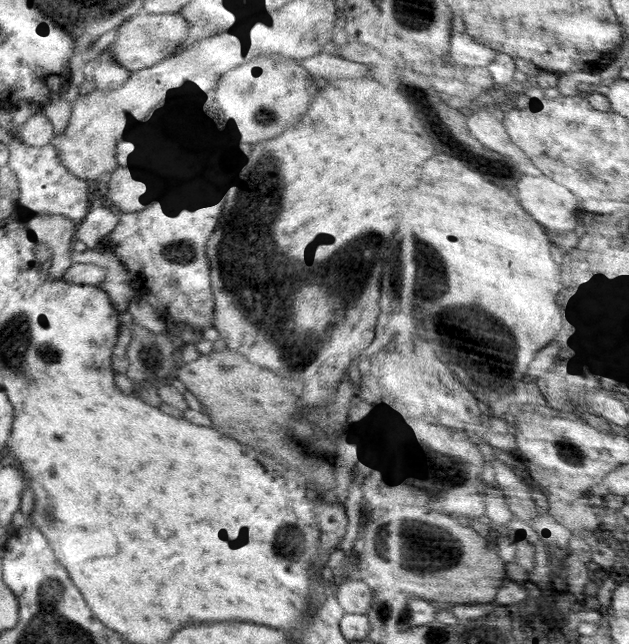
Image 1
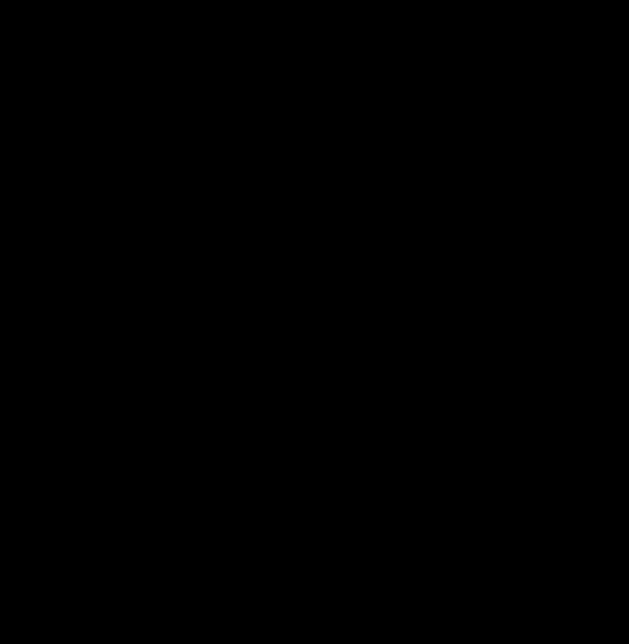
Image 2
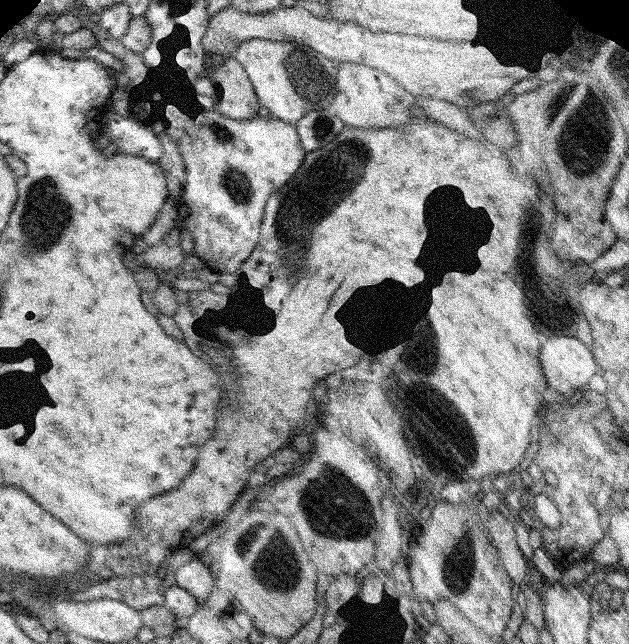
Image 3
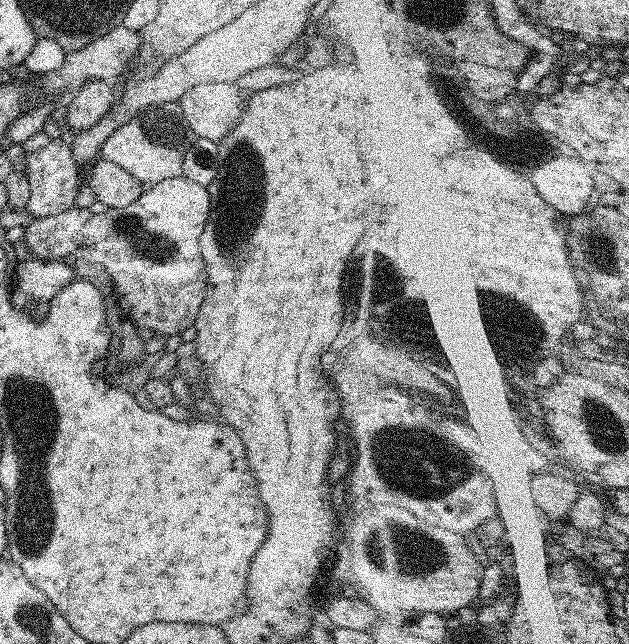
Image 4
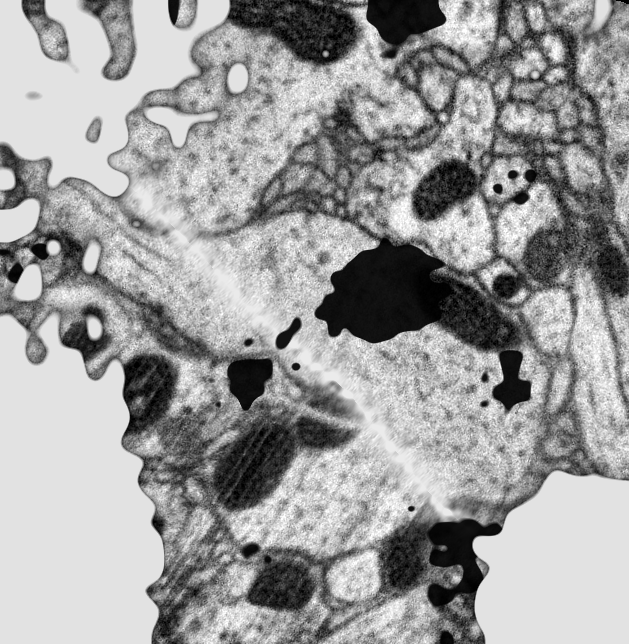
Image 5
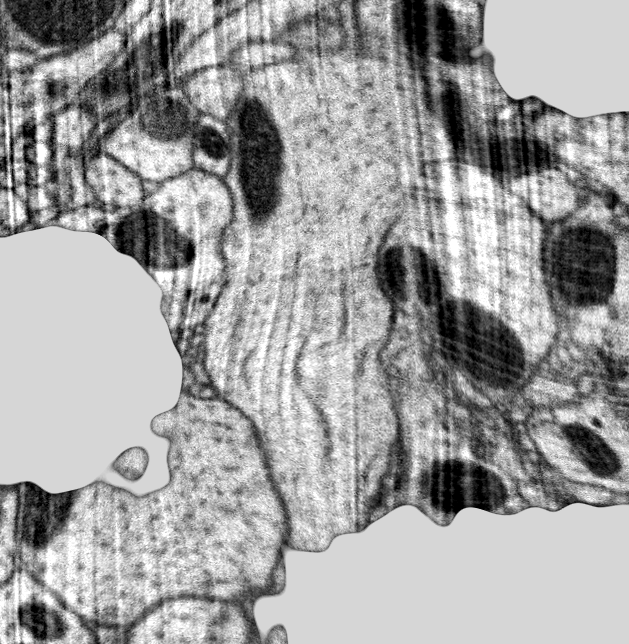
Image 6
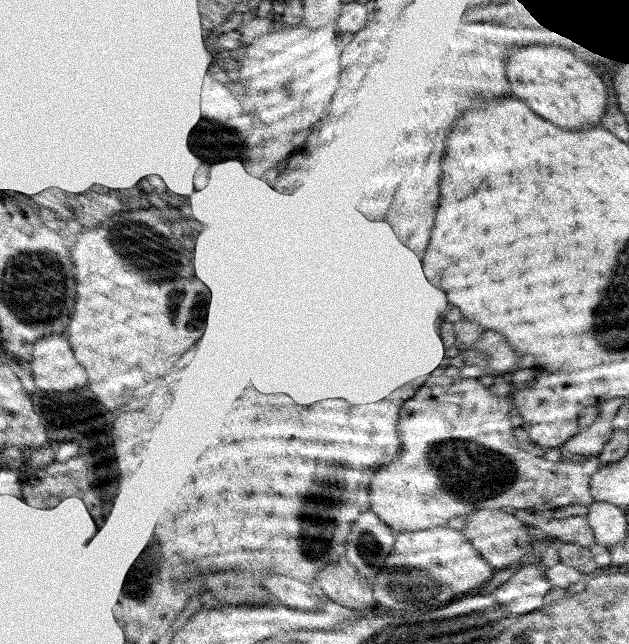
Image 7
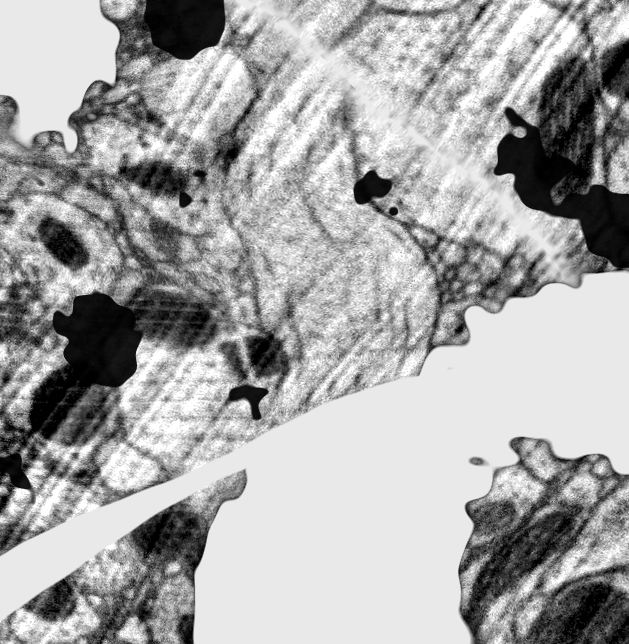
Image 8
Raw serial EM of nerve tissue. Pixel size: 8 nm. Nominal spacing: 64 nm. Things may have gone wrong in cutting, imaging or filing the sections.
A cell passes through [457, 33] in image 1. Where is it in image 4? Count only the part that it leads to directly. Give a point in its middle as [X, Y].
[514, 21]

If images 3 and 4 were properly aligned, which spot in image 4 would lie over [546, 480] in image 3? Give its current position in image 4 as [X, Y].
[621, 299]

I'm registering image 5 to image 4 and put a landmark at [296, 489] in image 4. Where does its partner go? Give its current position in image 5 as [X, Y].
[165, 278]

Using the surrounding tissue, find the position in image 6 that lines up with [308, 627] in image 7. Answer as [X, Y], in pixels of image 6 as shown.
[226, 27]

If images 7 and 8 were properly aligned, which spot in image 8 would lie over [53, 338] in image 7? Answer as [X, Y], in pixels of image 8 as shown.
[105, 442]

